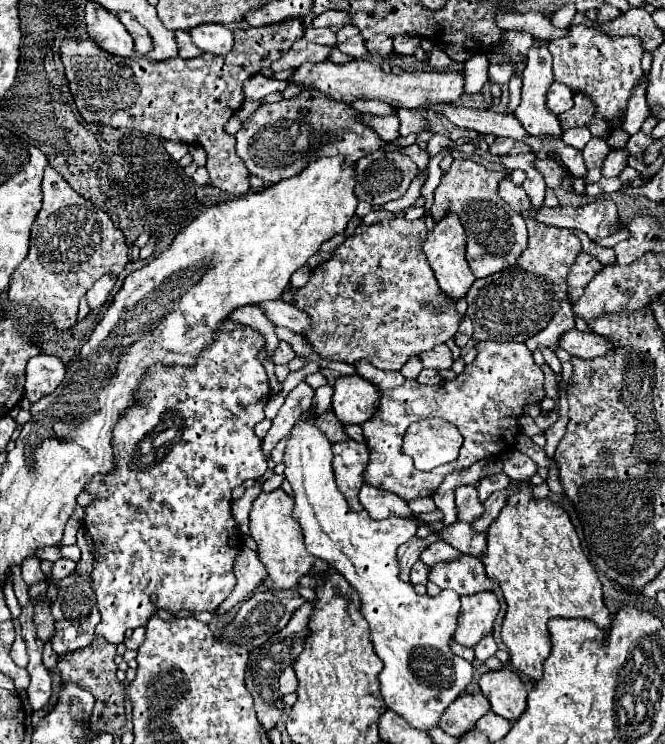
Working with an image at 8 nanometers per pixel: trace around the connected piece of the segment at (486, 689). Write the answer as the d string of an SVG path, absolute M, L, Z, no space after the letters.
M488 671L480 677L480 689L490 699L492 711L508 721L516 721L526 709L526 687L516 671Z

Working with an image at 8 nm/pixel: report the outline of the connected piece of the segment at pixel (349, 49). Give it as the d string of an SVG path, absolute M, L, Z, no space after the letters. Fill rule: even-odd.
M356 35L356 37L352 37L352 39L346 39L346 41L338 43L336 47L338 47L342 53L350 55L352 59L366 59L366 55L368 55L368 51L366 51L366 47L364 47L362 35Z

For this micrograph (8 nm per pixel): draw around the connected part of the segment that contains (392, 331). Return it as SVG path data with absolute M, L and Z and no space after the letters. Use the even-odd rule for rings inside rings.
M396 217L374 225L362 223L326 263L312 271L310 281L294 291L292 303L312 319L312 325L302 335L320 357L344 363L366 359L382 371L398 371L410 357L446 343L456 335L464 315L456 311L456 303L438 287L422 253L424 239L424 219L406 221Z

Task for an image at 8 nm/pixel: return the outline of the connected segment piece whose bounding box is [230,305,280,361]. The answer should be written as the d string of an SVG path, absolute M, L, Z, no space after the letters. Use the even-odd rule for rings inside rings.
M248 305L248 307L238 307L230 313L230 319L248 327L256 327L256 331L262 331L262 335L266 337L266 359L272 361L272 353L278 347L278 339L274 335L274 323L268 323L268 319L264 319L264 315L260 315L260 309L256 305Z

